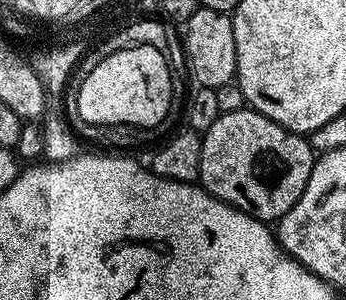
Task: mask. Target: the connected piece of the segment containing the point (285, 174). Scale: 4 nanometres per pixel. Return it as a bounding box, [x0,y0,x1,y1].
[185,85,315,223]

